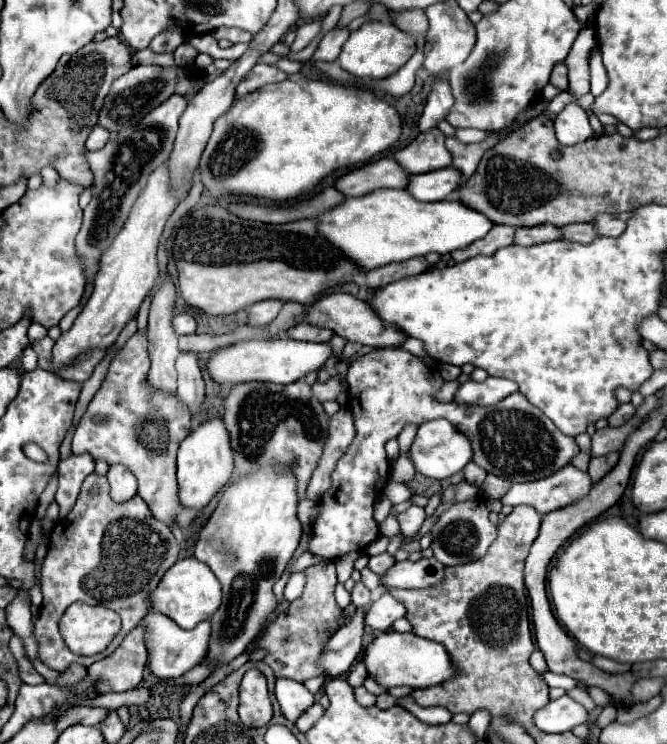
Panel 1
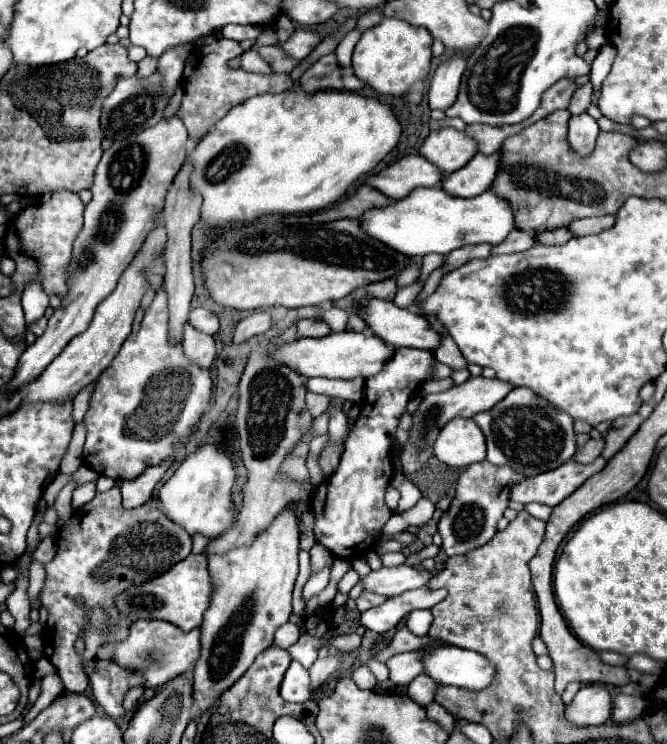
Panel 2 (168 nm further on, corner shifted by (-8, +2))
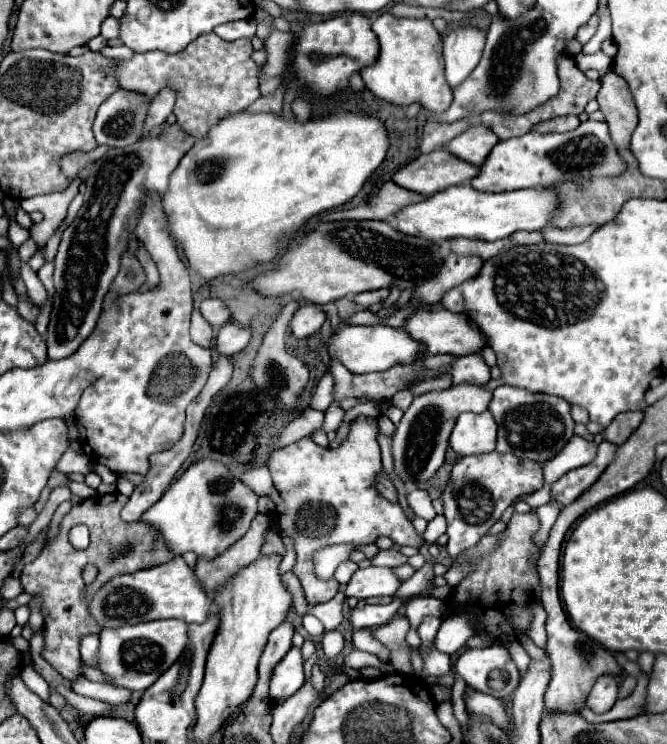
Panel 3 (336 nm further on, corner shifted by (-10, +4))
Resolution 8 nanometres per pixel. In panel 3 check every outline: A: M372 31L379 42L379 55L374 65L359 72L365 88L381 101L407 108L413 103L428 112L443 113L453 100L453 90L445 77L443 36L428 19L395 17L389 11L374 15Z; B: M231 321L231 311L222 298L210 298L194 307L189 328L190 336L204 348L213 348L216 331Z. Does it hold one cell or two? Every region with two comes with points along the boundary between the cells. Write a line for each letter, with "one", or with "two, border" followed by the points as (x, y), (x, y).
A: one
B: two, border (198, 307), (199, 312), (216, 330)

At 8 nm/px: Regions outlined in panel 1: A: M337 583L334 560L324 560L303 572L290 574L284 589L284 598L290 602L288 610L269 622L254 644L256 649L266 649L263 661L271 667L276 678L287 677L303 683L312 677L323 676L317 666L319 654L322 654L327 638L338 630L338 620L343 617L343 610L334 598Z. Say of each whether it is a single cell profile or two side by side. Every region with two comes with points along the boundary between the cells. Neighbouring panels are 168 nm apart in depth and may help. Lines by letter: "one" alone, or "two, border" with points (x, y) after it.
A: two, border (304, 571), (306, 580), (302, 592), (290, 602)

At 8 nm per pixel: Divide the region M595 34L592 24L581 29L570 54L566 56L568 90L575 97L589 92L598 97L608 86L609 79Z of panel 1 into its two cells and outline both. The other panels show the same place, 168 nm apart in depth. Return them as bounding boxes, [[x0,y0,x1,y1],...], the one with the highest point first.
[[566,25,597,96],[588,45,609,97]]

